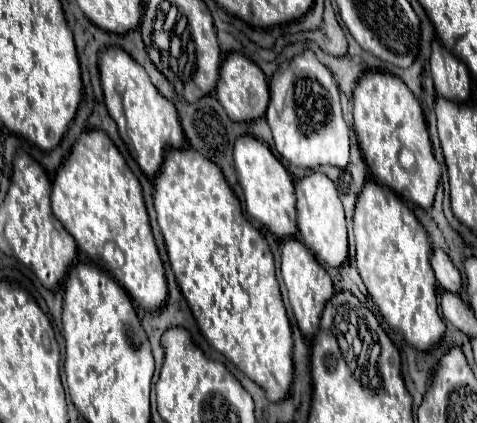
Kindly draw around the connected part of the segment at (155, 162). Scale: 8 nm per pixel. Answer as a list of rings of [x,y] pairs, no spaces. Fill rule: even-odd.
[[[118,46],[104,48],[100,56],[100,80],[106,108],[118,124],[120,138],[124,140],[132,158],[138,162],[144,174],[154,176],[162,166],[166,148],[182,148],[186,142],[176,108],[154,88],[154,84],[146,76],[146,70]]]

